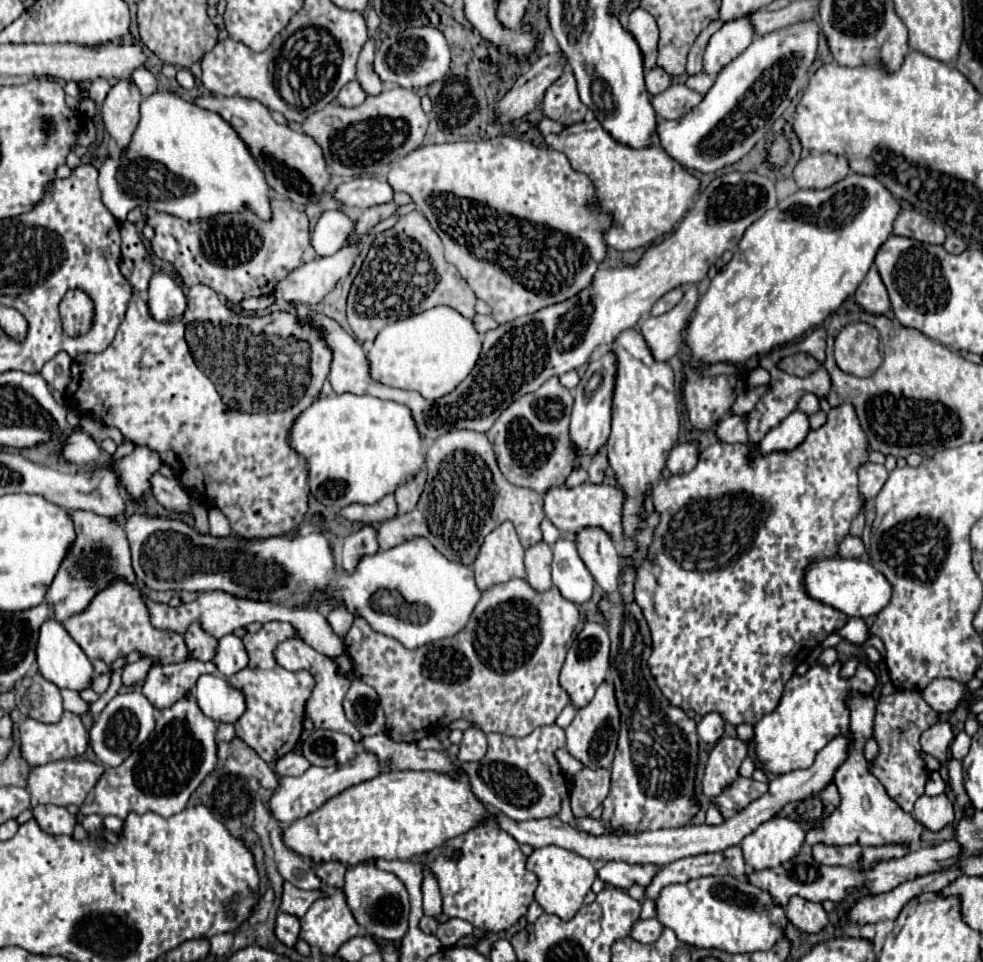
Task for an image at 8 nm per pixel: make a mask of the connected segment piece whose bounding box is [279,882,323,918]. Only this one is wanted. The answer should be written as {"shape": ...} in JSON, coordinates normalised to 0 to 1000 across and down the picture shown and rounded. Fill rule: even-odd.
{"shape":[[[290,917],[290,919],[288,919],[288,936],[286,936],[286,944],[284,944],[284,946],[290,948],[290,950],[298,950],[298,952],[306,954],[308,950],[312,950],[314,942],[316,942],[322,933],[327,933],[327,931],[329,931],[327,925],[316,925],[316,927],[312,927],[312,925],[304,925],[304,923],[300,923],[298,919]]]}

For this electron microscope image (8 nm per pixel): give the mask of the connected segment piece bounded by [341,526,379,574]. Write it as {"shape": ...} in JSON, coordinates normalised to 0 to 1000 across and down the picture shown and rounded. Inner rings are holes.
{"shape":[[[369,547],[365,553],[359,553],[357,557],[351,559],[349,565],[349,593],[353,593],[357,597],[357,593],[361,593],[361,588],[365,586],[365,580],[373,578],[373,576],[384,576],[386,574],[386,565],[384,565],[384,553],[379,547]]]}

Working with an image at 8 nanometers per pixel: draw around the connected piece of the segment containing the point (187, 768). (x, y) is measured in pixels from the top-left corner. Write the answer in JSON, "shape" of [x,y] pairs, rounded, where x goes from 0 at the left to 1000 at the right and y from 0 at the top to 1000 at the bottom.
{"shape":[[[186,726],[174,736],[166,738],[160,746],[160,755],[150,771],[131,786],[123,796],[109,798],[101,813],[97,815],[97,830],[93,838],[82,838],[84,846],[101,848],[119,848],[123,852],[129,846],[148,846],[158,844],[162,848],[176,848],[188,840],[192,827],[207,813],[207,809],[221,794],[221,773],[219,773],[219,751],[211,746],[204,736]]]}

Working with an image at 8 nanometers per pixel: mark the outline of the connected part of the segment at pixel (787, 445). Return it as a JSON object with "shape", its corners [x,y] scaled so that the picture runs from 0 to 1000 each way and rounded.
{"shape":[[[809,426],[790,445],[780,449],[780,453],[770,462],[770,470],[762,472],[762,478],[770,476],[772,472],[784,472],[788,468],[809,468],[809,464],[813,464],[813,459],[817,459],[821,451],[823,435],[817,428]]]}

